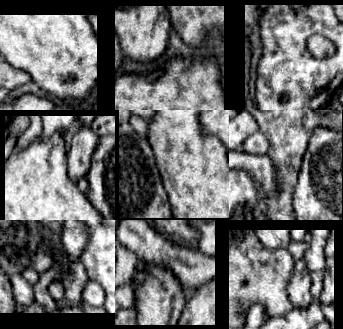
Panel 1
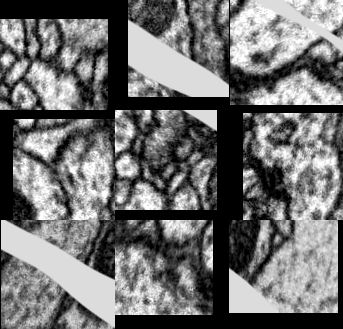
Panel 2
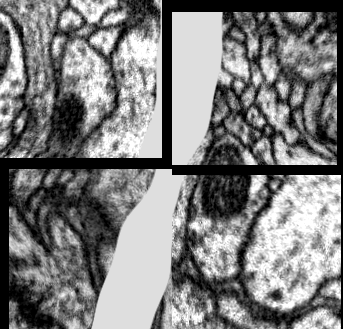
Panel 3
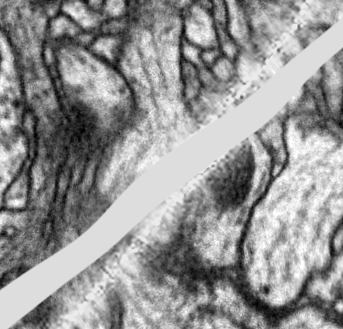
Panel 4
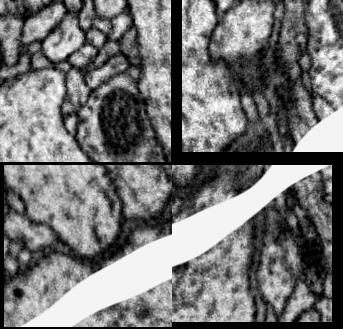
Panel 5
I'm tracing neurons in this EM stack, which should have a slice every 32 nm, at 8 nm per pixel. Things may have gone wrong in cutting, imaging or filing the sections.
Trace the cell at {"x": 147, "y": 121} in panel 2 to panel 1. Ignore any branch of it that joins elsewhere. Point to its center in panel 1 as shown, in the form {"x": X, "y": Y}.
{"x": 73, "y": 233}

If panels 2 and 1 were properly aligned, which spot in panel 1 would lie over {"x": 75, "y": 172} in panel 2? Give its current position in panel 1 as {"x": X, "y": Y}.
{"x": 166, "y": 299}

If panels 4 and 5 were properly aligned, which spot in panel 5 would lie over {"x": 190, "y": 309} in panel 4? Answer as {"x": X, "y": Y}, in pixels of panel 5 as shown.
{"x": 184, "y": 286}

